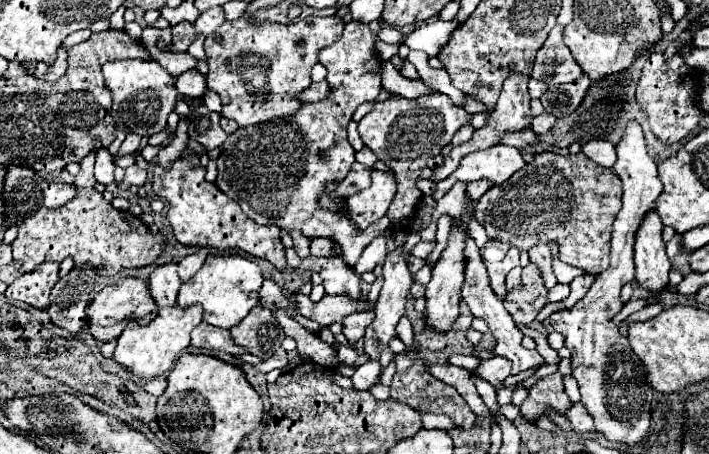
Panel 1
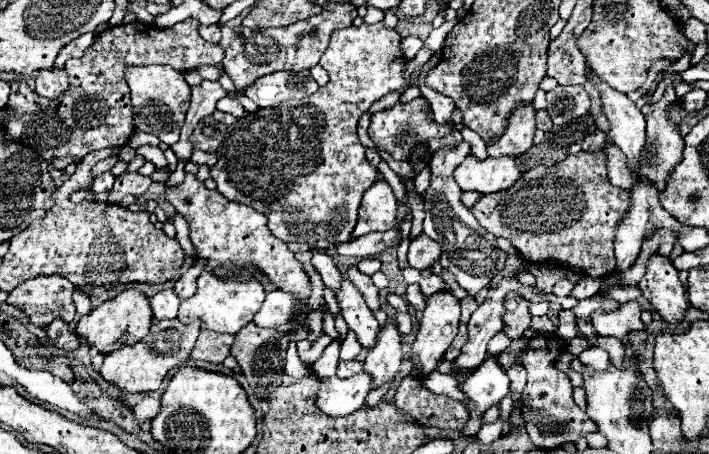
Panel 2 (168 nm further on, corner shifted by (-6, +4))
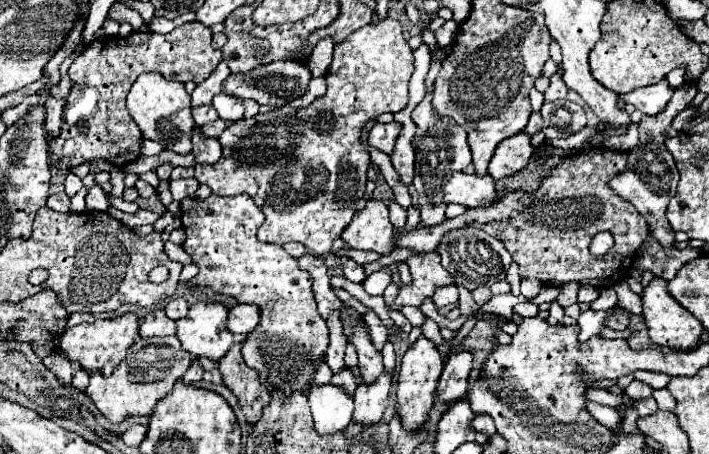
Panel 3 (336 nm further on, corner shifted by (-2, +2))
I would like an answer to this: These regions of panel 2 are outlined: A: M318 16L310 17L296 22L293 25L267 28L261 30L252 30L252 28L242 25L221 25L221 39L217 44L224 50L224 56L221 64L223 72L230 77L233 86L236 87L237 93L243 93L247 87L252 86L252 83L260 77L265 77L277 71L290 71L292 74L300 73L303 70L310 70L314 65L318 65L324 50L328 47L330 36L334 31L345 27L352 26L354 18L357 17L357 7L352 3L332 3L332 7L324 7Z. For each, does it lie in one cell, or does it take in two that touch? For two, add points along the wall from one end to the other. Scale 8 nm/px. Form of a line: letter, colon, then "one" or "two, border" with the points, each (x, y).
A: one

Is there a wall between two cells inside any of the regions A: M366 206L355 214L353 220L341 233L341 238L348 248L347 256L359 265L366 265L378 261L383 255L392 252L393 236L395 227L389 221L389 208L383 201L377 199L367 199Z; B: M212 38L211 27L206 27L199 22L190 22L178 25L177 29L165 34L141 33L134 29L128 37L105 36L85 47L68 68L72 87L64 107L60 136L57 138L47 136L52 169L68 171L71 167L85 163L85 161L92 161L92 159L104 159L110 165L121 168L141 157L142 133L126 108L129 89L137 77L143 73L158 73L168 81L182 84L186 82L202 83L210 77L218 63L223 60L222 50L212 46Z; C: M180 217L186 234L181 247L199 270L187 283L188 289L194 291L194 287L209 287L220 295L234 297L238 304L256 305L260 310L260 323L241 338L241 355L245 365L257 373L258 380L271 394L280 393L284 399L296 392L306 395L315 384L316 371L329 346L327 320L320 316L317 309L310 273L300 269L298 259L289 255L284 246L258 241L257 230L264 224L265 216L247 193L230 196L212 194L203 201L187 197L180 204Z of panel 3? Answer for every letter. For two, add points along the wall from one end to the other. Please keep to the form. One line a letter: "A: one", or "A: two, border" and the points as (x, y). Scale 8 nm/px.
A: two, border (348, 249), (370, 249), (383, 254)
B: one
C: one

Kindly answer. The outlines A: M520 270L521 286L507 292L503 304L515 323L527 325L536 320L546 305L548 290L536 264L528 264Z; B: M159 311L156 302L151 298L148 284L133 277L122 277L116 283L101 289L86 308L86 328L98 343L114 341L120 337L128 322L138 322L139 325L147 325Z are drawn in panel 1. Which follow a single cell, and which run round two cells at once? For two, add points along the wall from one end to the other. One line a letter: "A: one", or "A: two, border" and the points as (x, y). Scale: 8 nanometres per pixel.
A: one
B: one

